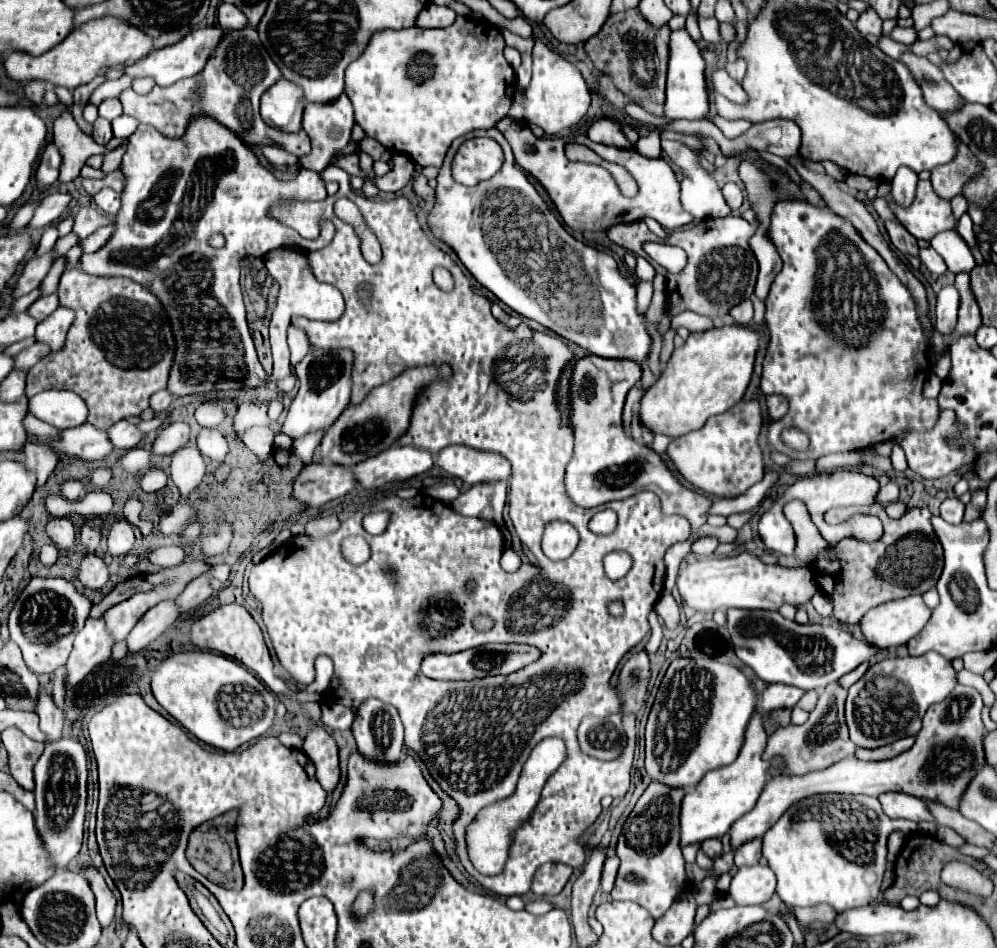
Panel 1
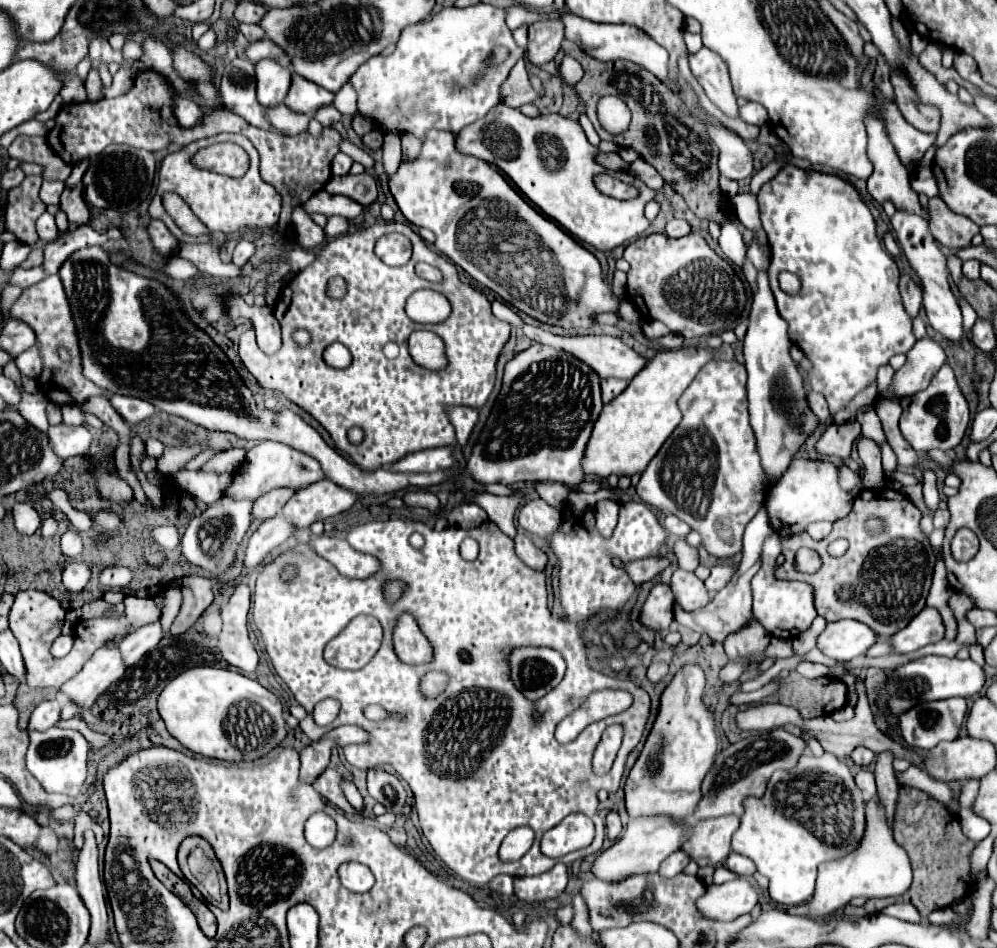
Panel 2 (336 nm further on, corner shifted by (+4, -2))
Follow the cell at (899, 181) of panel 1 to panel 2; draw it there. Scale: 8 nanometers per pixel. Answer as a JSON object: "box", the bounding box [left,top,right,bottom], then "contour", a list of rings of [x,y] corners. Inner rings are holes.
{"box":[891,209,965,345],"contour":[[[899,209],[891,217],[891,225],[895,229],[897,243],[901,245],[905,257],[909,259],[911,267],[915,269],[915,273],[921,279],[921,285],[923,285],[923,307],[925,307],[925,313],[927,313],[927,319],[929,319],[931,327],[935,331],[939,331],[941,335],[945,335],[955,345],[963,343],[963,339],[965,339],[963,317],[961,317],[961,309],[957,305],[957,299],[955,299],[955,295],[951,291],[951,285],[949,285],[947,257],[941,251],[941,247],[937,247],[937,241],[933,239],[927,221],[921,215],[917,215],[917,213],[909,213],[909,211],[901,211]]]}

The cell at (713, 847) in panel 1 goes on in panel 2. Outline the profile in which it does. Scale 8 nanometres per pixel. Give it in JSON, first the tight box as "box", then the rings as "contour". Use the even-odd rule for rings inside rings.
{"box":[661,851,691,877],"contour":[[[677,851],[673,855],[669,855],[669,859],[665,859],[665,863],[661,863],[661,875],[663,877],[675,877],[677,873],[681,873],[685,869],[685,865],[691,861],[689,853],[685,851]]]}

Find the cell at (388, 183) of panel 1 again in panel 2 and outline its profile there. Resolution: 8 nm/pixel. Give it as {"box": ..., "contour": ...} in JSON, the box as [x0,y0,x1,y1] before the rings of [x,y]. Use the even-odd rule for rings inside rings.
{"box":[323,171,377,205],"contour":[[[365,171],[359,175],[333,175],[327,185],[323,187],[331,195],[345,195],[355,199],[361,205],[371,205],[377,201],[377,185],[373,175],[367,175]]]}

